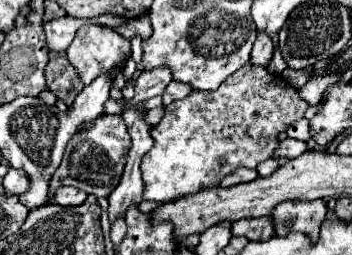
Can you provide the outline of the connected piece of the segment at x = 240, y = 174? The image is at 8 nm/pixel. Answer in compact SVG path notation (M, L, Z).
M239 167L239 169L235 169L233 173L229 173L219 185L223 187L223 185L235 185L235 183L247 183L247 181L253 181L253 179L257 179L259 177L259 173L257 173L257 169L247 169L247 167Z

